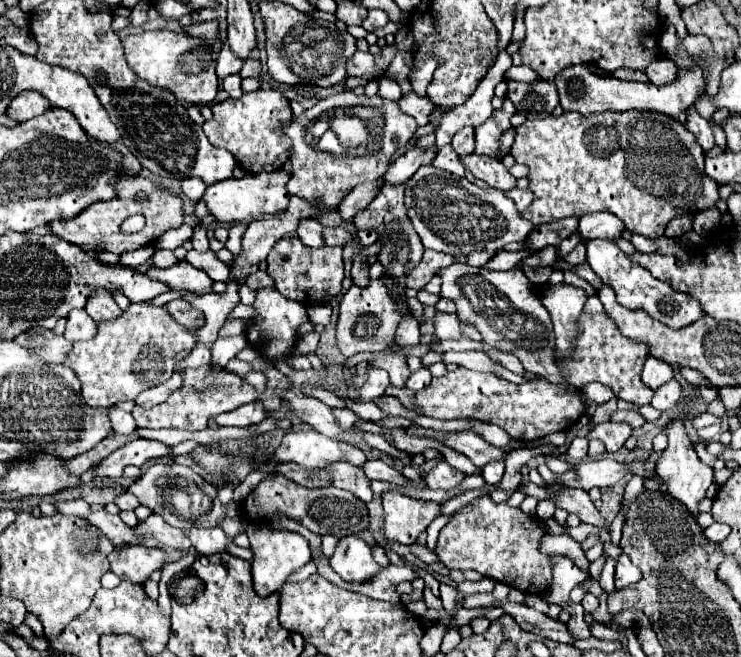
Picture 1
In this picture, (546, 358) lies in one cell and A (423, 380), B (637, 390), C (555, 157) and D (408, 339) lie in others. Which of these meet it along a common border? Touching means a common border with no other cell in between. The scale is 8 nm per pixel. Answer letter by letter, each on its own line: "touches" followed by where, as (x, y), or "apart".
A: apart
B: touches (563, 375)
C: apart
D: apart

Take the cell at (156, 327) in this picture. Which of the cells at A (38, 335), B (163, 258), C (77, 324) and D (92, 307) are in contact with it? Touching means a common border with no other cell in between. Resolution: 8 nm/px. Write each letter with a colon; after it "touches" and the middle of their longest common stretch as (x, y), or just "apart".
A: touches (67, 353)
B: apart
C: touches (88, 339)
D: touches (110, 319)

